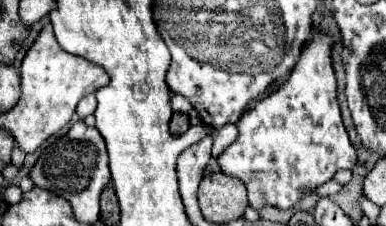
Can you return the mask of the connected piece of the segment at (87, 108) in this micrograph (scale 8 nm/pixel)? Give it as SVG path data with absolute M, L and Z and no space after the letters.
M95 95L83 97L83 99L79 101L79 105L77 105L77 115L79 115L81 119L85 119L85 117L91 115L93 111L95 111Z

